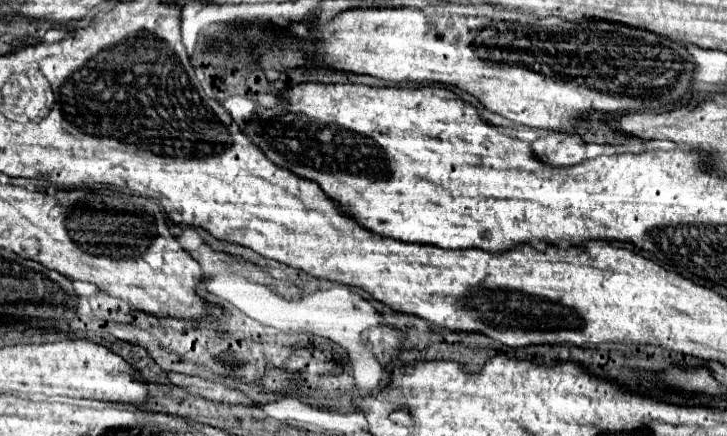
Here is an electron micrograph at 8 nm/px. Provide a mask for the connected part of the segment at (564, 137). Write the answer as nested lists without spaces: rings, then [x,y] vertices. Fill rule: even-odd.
[[[552,131],[546,137],[536,139],[530,147],[540,161],[552,167],[576,165],[586,159],[586,141],[578,133]]]

